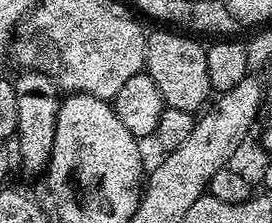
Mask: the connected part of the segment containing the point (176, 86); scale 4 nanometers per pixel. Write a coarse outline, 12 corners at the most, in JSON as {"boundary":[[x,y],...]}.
{"boundary":[[173,29],[152,32],[145,71],[166,107],[211,99],[206,48]]}

